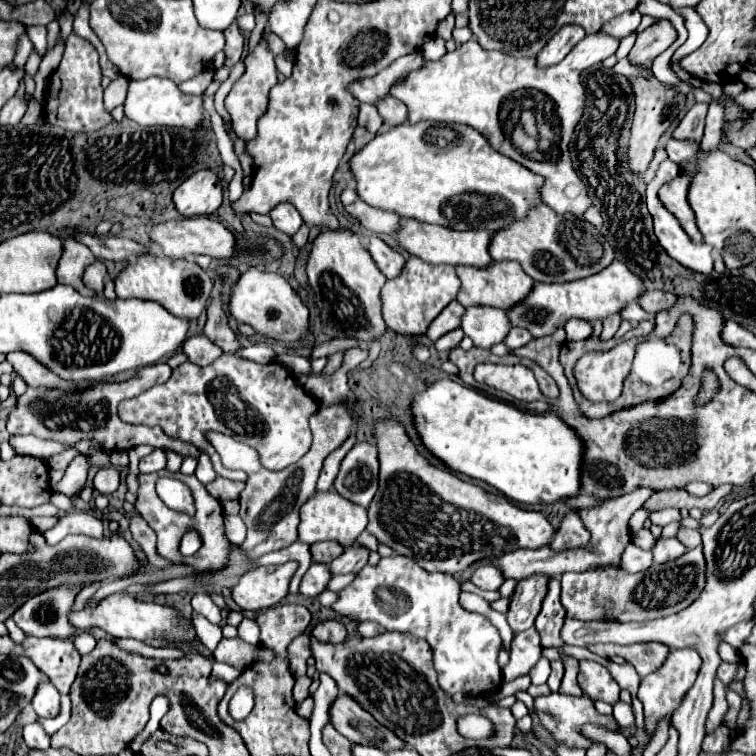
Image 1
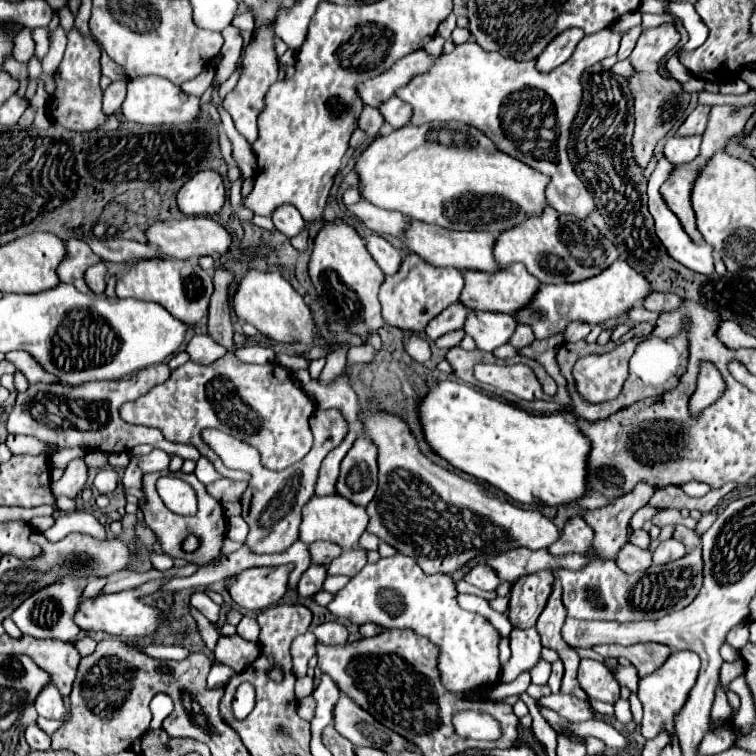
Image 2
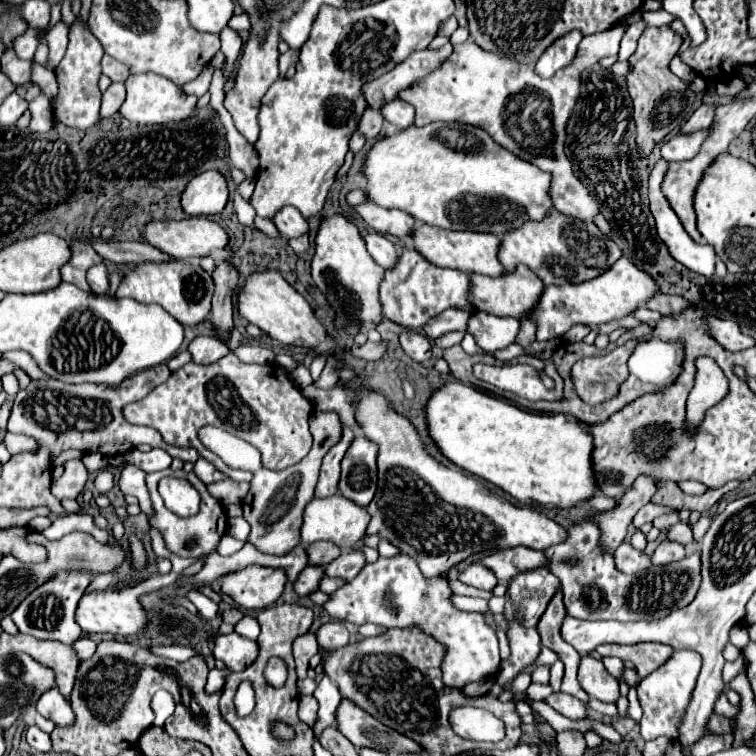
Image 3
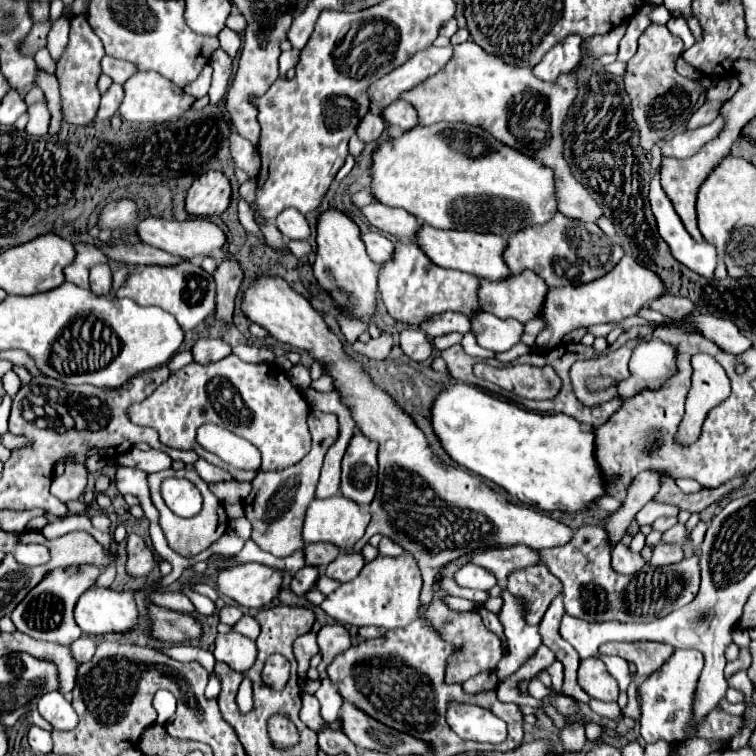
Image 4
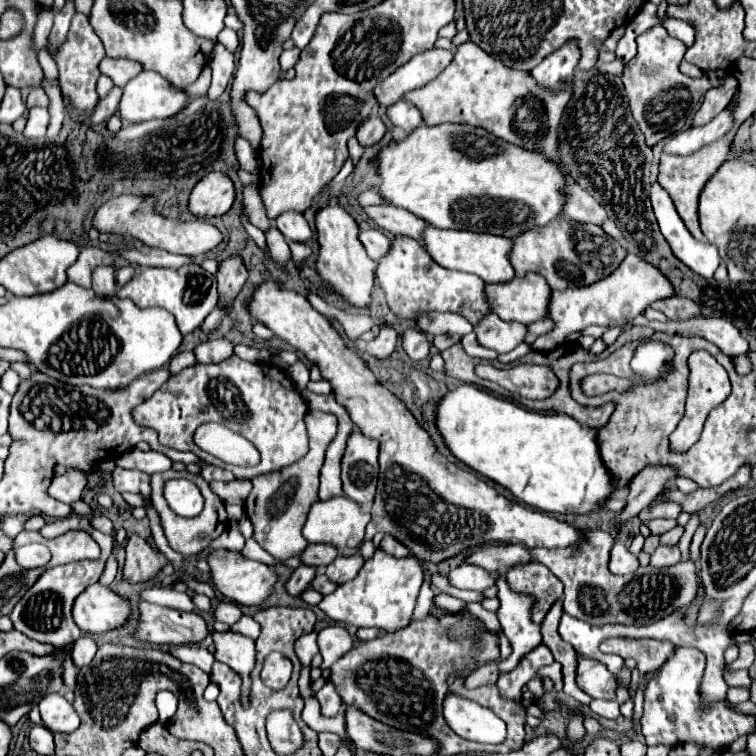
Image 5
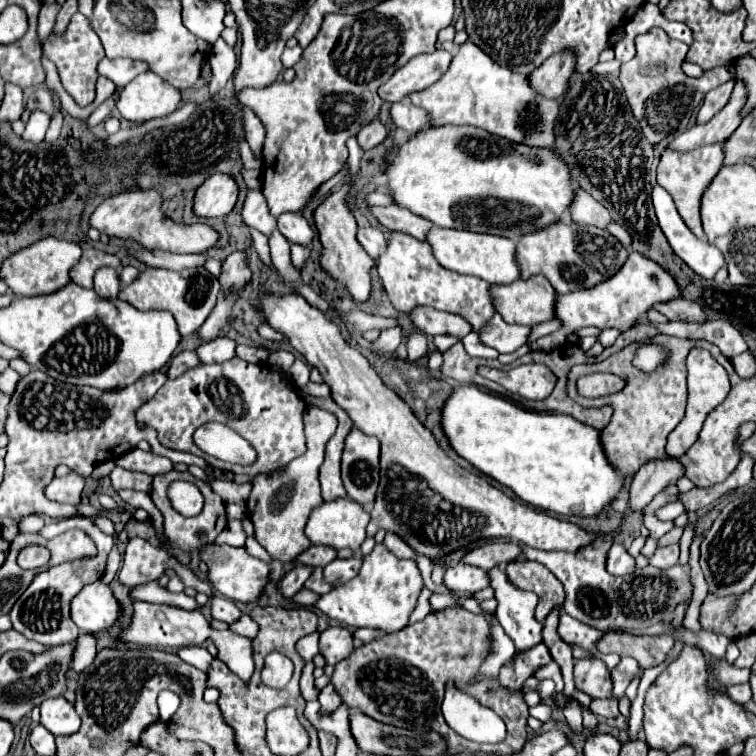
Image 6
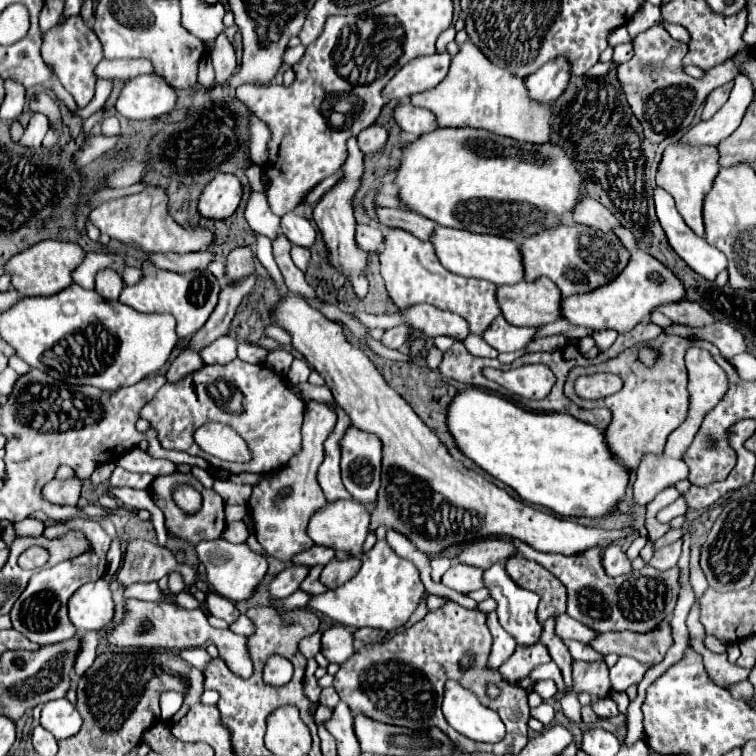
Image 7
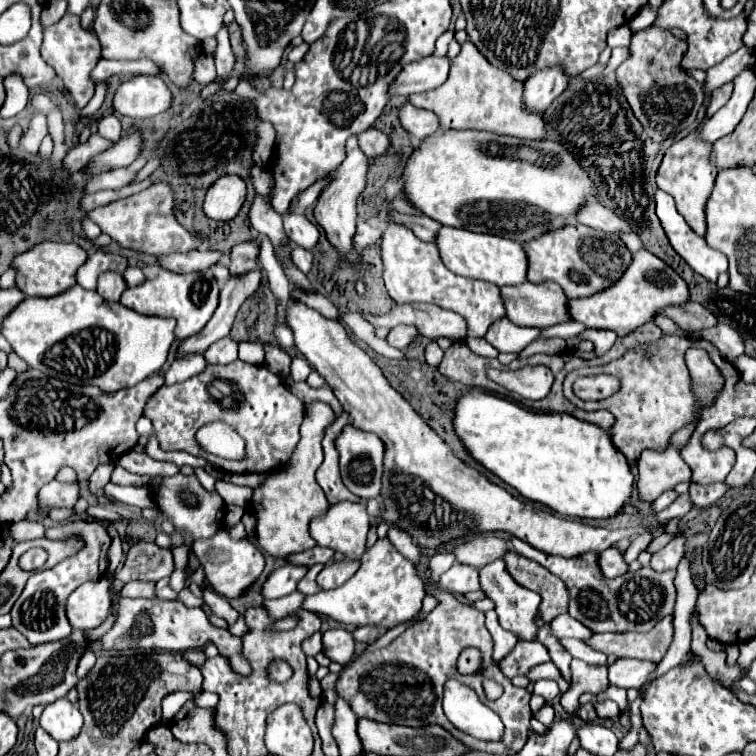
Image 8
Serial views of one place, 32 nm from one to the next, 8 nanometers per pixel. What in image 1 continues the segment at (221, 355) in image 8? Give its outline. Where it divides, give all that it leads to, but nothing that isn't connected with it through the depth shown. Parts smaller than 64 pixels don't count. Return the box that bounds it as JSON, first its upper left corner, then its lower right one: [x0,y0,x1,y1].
[182,336,222,366]

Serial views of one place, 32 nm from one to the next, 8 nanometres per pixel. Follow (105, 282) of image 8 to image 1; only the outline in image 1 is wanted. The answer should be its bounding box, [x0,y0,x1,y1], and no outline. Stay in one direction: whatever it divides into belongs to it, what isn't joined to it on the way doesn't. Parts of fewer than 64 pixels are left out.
[84,260,106,292]

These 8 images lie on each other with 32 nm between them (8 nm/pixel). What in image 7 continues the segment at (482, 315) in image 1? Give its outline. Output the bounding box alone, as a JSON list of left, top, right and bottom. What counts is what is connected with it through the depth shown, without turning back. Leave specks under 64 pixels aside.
[482,316,536,352]

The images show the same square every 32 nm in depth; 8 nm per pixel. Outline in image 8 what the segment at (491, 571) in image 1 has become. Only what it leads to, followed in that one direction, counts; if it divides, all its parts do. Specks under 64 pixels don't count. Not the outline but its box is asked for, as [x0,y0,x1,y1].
[440,562,480,594]

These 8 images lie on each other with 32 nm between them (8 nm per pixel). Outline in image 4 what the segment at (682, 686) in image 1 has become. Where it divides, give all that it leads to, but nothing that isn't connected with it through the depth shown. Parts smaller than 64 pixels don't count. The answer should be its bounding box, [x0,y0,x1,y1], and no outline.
[638,650,704,744]

